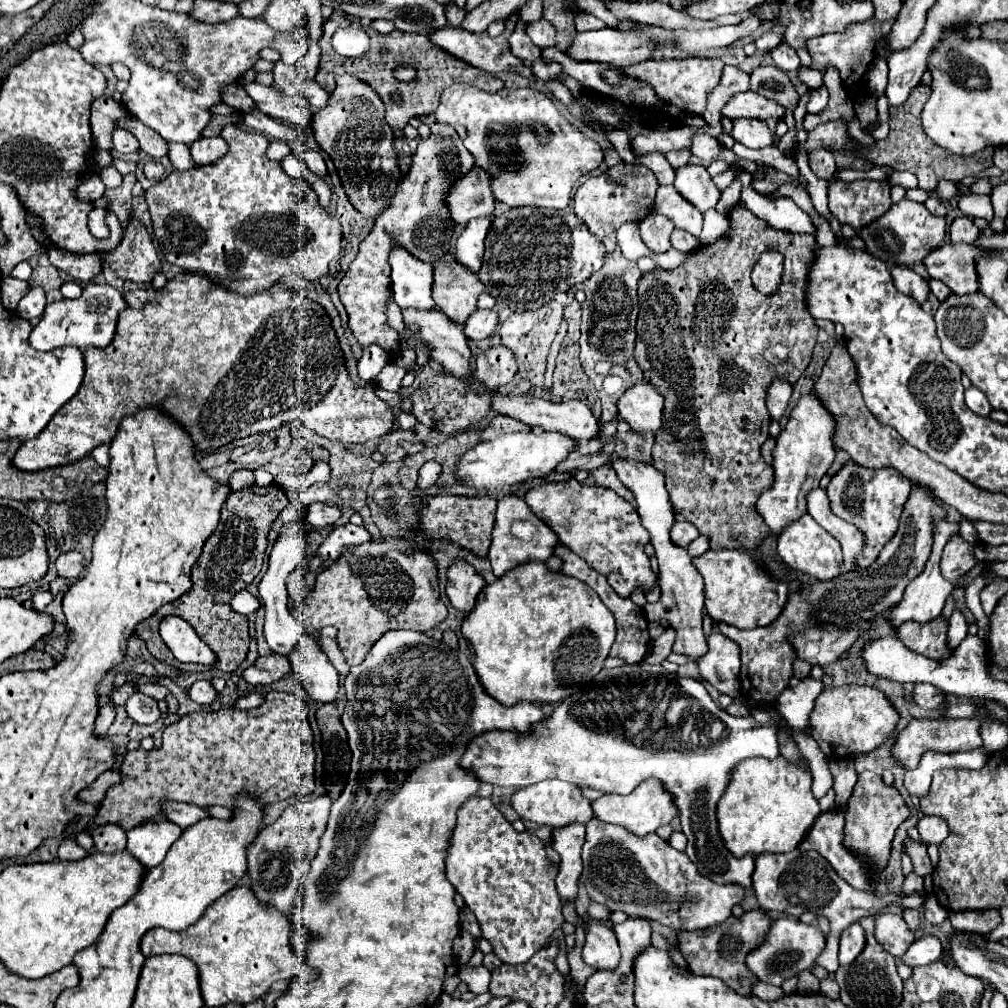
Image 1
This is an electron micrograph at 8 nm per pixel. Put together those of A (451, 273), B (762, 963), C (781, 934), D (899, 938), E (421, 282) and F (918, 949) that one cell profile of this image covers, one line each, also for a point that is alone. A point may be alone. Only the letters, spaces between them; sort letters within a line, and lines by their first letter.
A
B C
D
E
F

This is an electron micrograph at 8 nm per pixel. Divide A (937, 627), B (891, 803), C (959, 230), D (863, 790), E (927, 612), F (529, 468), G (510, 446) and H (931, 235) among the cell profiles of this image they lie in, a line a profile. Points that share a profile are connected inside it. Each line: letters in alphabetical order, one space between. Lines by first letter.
A
B D
C
E
F G
H

